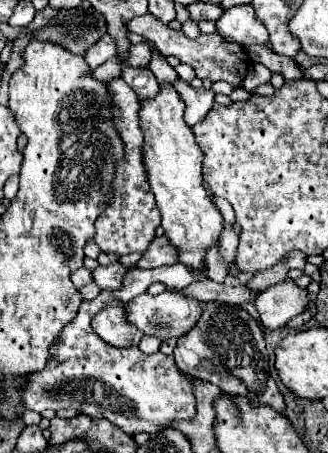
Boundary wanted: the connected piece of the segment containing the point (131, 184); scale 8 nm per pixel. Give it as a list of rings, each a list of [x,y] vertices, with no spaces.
[[[110,81],[108,89],[114,93],[112,105],[112,119],[118,133],[122,133],[122,141],[126,143],[126,155],[118,163],[116,179],[114,179],[114,197],[110,205],[104,209],[104,213],[96,219],[96,237],[94,241],[104,253],[116,253],[116,255],[128,255],[128,253],[140,253],[150,245],[154,239],[154,231],[160,225],[160,213],[152,195],[152,189],[146,181],[146,171],[142,165],[142,133],[138,125],[138,97],[134,97],[130,85],[126,81]]]

